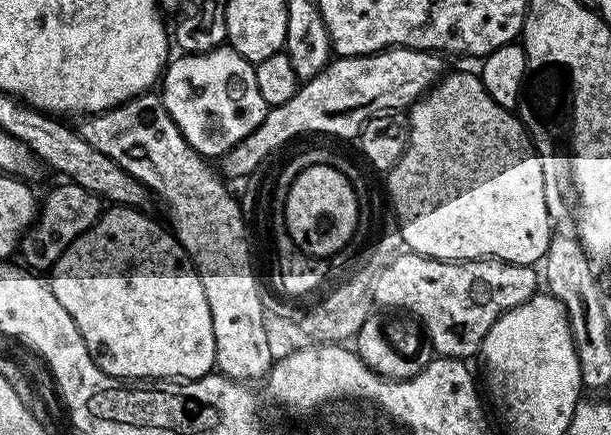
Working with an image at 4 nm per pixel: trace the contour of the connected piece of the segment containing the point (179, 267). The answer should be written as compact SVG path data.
M116 206L113 212L105 211L100 219L78 237L60 259L50 269L50 287L54 298L62 302L62 310L74 318L74 326L78 326L78 334L82 334L82 342L86 342L86 350L94 358L94 362L106 374L117 376L120 380L196 380L199 376L207 376L216 366L216 347L214 346L214 322L210 322L210 302L206 302L206 294L202 290L200 275L192 267L185 250L176 237L163 223L155 224L143 211L127 206Z

